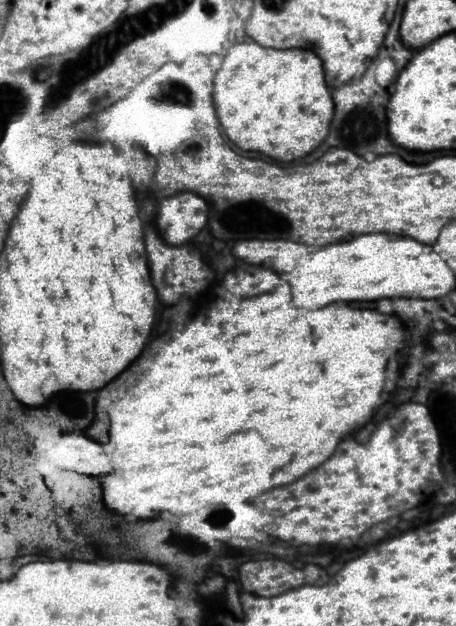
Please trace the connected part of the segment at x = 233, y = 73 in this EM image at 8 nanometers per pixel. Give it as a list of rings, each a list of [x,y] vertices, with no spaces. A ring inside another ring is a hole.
[[[256,42],[234,44],[226,52],[214,78],[214,108],[224,134],[240,150],[258,152],[276,162],[294,162],[318,148],[328,136],[334,116],[334,102],[324,82],[322,62],[312,50],[274,50]]]

